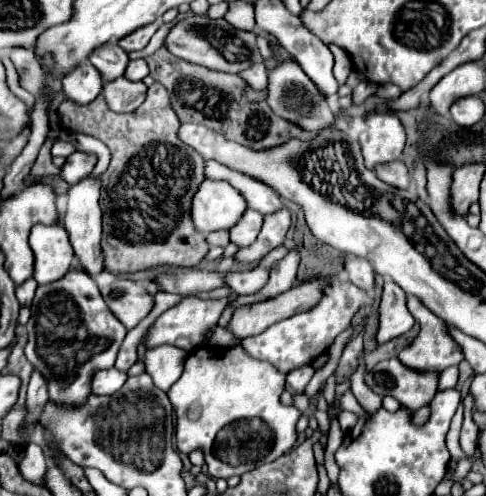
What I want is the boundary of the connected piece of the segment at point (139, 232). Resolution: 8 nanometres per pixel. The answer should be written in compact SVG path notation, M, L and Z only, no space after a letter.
M153 83L145 103L131 113L115 113L99 95L87 105L71 99L63 101L59 127L71 133L85 133L101 139L111 149L111 165L103 175L101 211L103 211L103 255L111 273L133 273L159 265L197 267L209 243L191 219L191 199L205 181L205 161L179 137L179 117L171 107L169 93L163 85Z

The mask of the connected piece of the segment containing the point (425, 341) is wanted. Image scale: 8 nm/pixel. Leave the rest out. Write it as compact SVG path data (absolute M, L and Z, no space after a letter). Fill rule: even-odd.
M415 295L407 297L407 307L411 311L411 315L417 319L417 323L421 325L421 331L415 337L415 341L397 355L397 359L405 367L415 369L415 371L437 371L437 373L441 373L443 369L447 369L451 365L459 365L463 361L463 353L459 351L459 345L447 335L445 323L437 315L433 315L431 309L423 307L423 303L419 299L415 299Z

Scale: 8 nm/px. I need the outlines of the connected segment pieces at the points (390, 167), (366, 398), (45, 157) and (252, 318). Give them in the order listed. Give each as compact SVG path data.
M395 161L395 163L387 163L379 169L375 169L377 177L385 183L389 183L391 187L397 187L397 189L407 189L409 187L409 181L411 181L411 175L409 175L409 167L403 163L403 161Z
M361 361L359 369L357 369L357 375L353 375L353 385L351 385L351 393L355 395L355 399L359 401L359 405L369 413L373 415L375 411L379 411L381 407L381 397L375 395L363 381L363 373L365 373L365 365Z
M53 139L47 141L47 143L43 143L43 147L41 147L41 151L37 155L37 161L33 163L33 169L27 175L29 181L37 181L37 179L41 179L45 175L59 175L61 169L51 163L51 145L53 145Z
M321 279L307 281L297 287L291 287L289 291L277 295L275 299L235 309L227 329L241 339L259 335L273 323L315 307L323 297L323 285L325 283Z

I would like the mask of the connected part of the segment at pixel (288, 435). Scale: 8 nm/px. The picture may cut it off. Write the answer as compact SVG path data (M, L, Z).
M203 345L189 353L185 359L185 371L177 383L167 391L169 401L173 405L173 413L177 417L175 423L175 439L177 449L189 455L195 449L203 451L205 463L209 467L209 475L213 479L227 479L239 476L253 467L263 463L271 463L283 453L291 451L297 441L297 419L301 417L297 407L281 405L281 393L285 391L285 375L277 371L271 363L253 359L241 345L225 349Z

